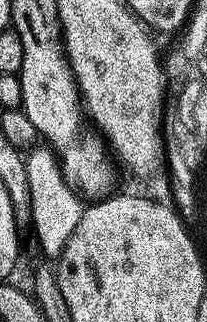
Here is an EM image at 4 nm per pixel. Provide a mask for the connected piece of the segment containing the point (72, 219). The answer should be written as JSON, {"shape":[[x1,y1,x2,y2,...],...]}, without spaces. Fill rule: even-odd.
{"shape":[[42,146,33,147,25,157,26,176,30,187,31,216,30,224,34,226,34,232,41,250,44,252,43,257,48,260,58,260,65,250,66,242,74,234,79,220,81,220,84,211,84,202,78,198,79,193,75,187,70,185,64,176,64,171,60,167,59,157,51,147]]}

